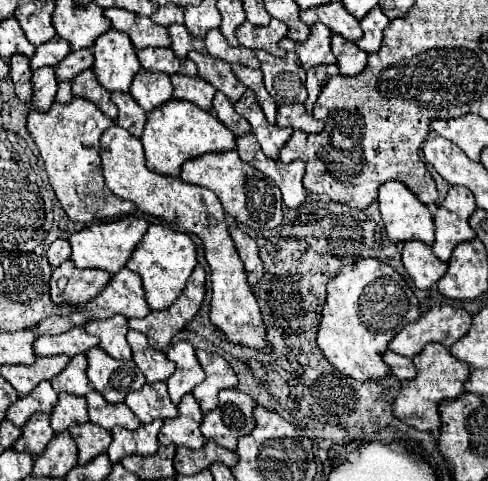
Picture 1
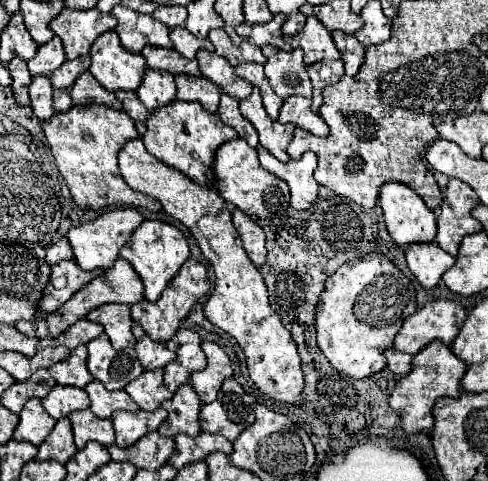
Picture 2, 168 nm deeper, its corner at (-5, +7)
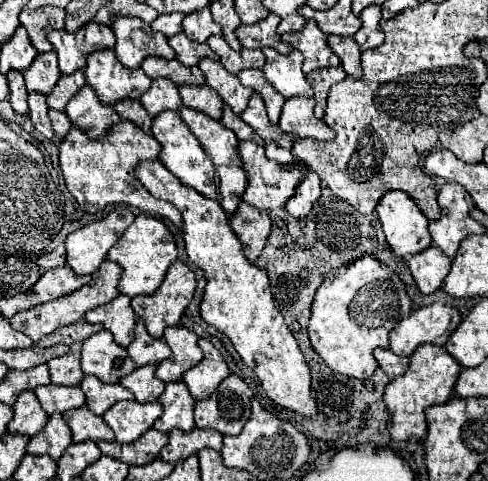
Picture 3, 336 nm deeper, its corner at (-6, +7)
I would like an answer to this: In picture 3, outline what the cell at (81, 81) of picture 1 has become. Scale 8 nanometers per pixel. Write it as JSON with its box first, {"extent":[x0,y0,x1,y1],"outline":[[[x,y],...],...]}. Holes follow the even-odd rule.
{"extent":[66,85,120,137],"outline":[[[90,85],[78,89],[78,93],[68,101],[66,113],[72,125],[78,125],[90,137],[100,137],[120,121],[120,115],[114,111],[114,107],[104,105]]]}

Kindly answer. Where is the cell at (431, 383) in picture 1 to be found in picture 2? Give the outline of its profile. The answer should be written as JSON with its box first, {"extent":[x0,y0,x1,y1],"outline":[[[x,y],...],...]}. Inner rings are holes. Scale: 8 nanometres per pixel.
{"extent":[389,341,467,433],"outline":[[[431,341],[425,349],[421,349],[413,361],[411,371],[401,377],[389,397],[389,407],[399,415],[399,425],[405,433],[429,433],[433,427],[431,409],[439,397],[459,397],[461,395],[461,379],[467,371],[467,365],[453,355],[453,351],[441,343]]]}

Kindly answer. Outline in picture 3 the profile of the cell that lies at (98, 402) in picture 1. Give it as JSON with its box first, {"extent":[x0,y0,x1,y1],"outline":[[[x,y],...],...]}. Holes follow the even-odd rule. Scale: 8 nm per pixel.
{"extent":[80,375,134,415],"outline":[[[86,375],[82,379],[80,387],[86,395],[86,407],[96,415],[104,415],[118,401],[134,401],[134,395],[126,387],[122,387],[118,383],[106,385],[92,375]]]}

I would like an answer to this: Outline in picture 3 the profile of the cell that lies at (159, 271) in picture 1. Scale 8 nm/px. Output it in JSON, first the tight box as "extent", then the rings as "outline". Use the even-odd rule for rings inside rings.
{"extent":[108,213,178,297],"outline":[[[140,213],[134,223],[126,229],[126,233],[118,239],[118,243],[108,251],[108,259],[122,265],[124,273],[120,279],[120,293],[128,297],[136,295],[152,295],[164,281],[168,267],[178,259],[178,249],[174,235],[168,231],[168,227],[150,215]]]}

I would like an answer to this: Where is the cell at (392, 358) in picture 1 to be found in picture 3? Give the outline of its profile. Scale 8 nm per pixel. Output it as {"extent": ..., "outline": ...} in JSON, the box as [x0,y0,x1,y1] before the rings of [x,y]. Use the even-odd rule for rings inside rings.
{"extent":[374,349,408,377],"outline":[[[374,349],[374,357],[388,377],[398,377],[408,369],[408,357],[394,355],[390,349]]]}

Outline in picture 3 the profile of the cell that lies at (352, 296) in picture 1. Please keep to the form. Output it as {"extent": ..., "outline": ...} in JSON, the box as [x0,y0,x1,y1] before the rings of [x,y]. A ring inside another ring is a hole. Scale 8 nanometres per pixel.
{"extent":[308,255,412,379],"outline":[[[366,255],[350,265],[330,271],[316,291],[308,335],[312,349],[326,365],[354,379],[366,379],[378,369],[374,359],[376,347],[388,347],[388,333],[394,325],[406,319],[412,311],[412,301],[402,279],[378,259]]]}

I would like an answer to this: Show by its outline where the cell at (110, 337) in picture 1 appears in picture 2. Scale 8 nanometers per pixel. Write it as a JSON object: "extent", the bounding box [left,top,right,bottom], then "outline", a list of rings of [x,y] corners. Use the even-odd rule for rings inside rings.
{"extent":[85,303,135,349],"outline":[[[107,303],[91,313],[85,315],[89,321],[101,323],[105,327],[105,333],[111,339],[111,345],[115,349],[127,349],[135,345],[135,337],[131,333],[133,319],[129,315],[129,305],[125,303]]]}

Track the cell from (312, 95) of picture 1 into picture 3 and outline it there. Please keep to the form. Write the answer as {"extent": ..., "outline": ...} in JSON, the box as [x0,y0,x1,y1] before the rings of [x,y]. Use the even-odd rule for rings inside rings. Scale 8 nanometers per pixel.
{"extent":[306,67,346,119],"outline":[[[326,67],[326,69],[316,69],[316,71],[308,73],[306,77],[308,77],[308,83],[310,83],[312,89],[314,89],[314,99],[316,99],[314,115],[316,115],[318,119],[322,119],[330,85],[342,81],[342,79],[346,77],[346,73],[344,73],[342,67]]]}

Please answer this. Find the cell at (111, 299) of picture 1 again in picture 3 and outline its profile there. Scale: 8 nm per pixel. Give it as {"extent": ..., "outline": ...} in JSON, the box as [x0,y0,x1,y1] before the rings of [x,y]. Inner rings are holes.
{"extent":[8,261,122,343],"outline":[[[104,261],[102,267],[92,275],[92,281],[86,283],[84,287],[80,287],[78,291],[74,291],[74,293],[70,293],[70,295],[62,297],[62,299],[56,299],[56,301],[38,305],[38,307],[34,307],[34,309],[30,309],[30,311],[16,313],[16,315],[10,317],[8,321],[10,321],[10,325],[12,325],[16,331],[22,331],[24,335],[28,335],[32,341],[38,343],[42,337],[54,333],[56,329],[80,321],[88,309],[98,307],[98,305],[104,305],[104,303],[116,299],[116,297],[120,295],[120,291],[118,291],[120,275],[122,275],[122,267],[118,267],[118,263],[114,263],[114,261]]]}

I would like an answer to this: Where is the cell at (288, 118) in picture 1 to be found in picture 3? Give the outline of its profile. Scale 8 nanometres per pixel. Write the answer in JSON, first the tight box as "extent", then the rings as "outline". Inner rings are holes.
{"extent":[278,97,334,141],"outline":[[[308,97],[286,99],[278,125],[296,137],[310,137],[320,141],[334,139],[334,131],[322,119],[314,117],[314,99]]]}

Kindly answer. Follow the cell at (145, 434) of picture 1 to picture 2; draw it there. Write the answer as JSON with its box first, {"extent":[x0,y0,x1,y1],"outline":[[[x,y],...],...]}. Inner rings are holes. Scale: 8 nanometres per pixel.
{"extent":[111,407,167,447],"outline":[[[159,407],[155,411],[139,409],[135,413],[129,413],[129,411],[113,413],[111,421],[113,421],[113,427],[115,427],[115,435],[117,435],[115,443],[119,447],[133,445],[143,435],[157,431],[157,427],[165,421],[165,417],[167,417],[167,411],[163,407]]]}

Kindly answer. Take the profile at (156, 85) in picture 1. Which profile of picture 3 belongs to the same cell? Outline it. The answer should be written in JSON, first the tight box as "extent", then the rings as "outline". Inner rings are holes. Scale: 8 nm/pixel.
{"extent":[140,77,182,117],"outline":[[[164,77],[152,79],[150,89],[140,97],[140,103],[146,107],[146,111],[156,117],[158,113],[166,109],[180,109],[182,101],[178,97],[178,87]]]}

